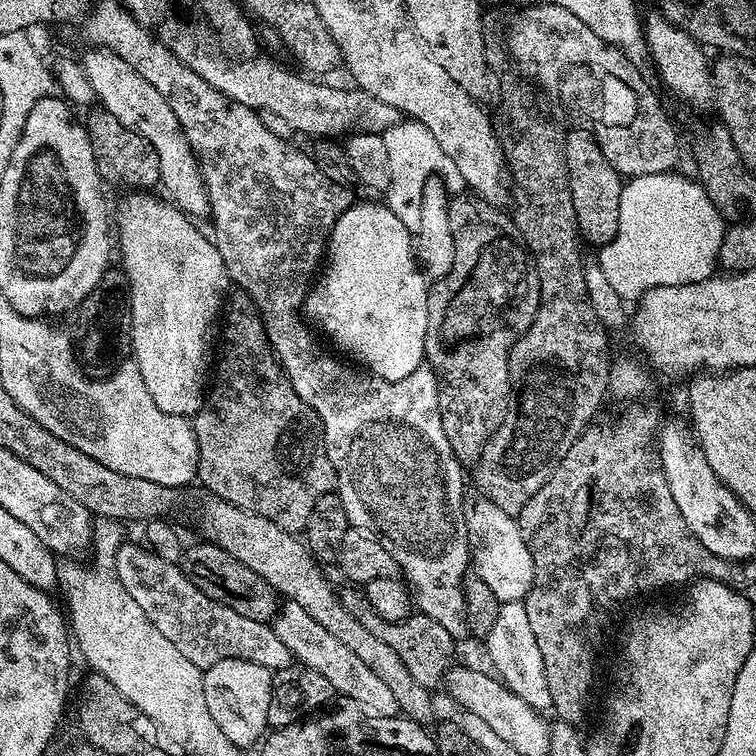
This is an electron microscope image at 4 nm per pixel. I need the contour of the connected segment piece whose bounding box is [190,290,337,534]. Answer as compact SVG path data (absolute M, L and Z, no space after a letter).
M233 291L227 297L226 307L222 312L222 340L225 340L225 344L224 349L221 352L219 349L218 352L220 365L217 368L215 365L214 383L207 389L204 405L197 410L195 416L191 417L190 420L194 434L196 435L196 441L198 442L196 475L199 483L204 483L211 495L222 498L242 510L250 510L254 514L258 514L262 518L274 522L274 526L278 526L282 530L293 534L303 533L306 522L310 518L310 510L314 510L314 502L318 502L318 498L329 495L337 487L336 471L332 463L328 461L328 452L324 449L324 438L318 414L313 408L306 406L306 402L302 402L295 390L288 385L288 378L284 375L279 360L276 359L276 354L273 352L268 341L268 335L264 333L264 324L260 320L260 313L257 312L256 306L252 303L250 297L242 291Z

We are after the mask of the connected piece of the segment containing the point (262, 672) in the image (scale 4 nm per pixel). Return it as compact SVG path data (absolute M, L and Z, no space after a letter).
M226 658L214 663L203 671L206 707L218 722L218 727L234 746L241 750L259 745L262 737L269 731L268 715L272 701L272 678L274 672L255 662L246 662L242 658Z

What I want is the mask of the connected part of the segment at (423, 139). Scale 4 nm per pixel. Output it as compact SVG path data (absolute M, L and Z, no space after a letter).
M406 118L382 133L386 142L386 155L390 158L390 186L386 189L386 203L390 211L398 214L402 226L409 230L419 229L422 222L422 186L432 177L444 183L449 193L460 194L466 185L462 174L458 174L458 166L446 158L442 146L438 146L434 134L426 130L417 120Z

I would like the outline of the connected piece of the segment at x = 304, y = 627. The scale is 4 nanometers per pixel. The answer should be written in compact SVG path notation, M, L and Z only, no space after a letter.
M288 600L279 605L274 617L275 632L286 644L286 649L292 653L293 657L305 668L322 674L326 682L330 682L333 693L339 694L343 699L353 700L359 708L370 718L390 718L400 712L398 702L394 702L394 694L386 687L386 682L381 682L378 674L350 650L343 642L338 642L326 626L314 622L298 602Z

